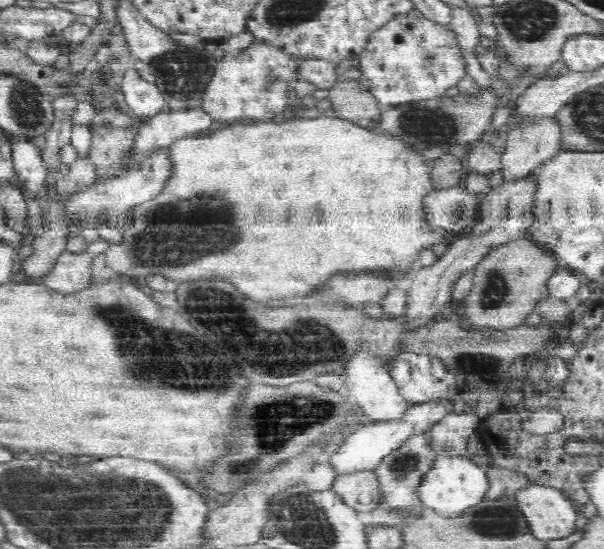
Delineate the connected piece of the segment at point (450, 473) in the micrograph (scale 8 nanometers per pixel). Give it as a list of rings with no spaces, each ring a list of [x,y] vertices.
[[[438,456],[425,474],[419,492],[426,507],[433,508],[447,517],[453,517],[485,500],[489,488],[490,481],[486,468],[477,465],[473,459],[467,456]]]

